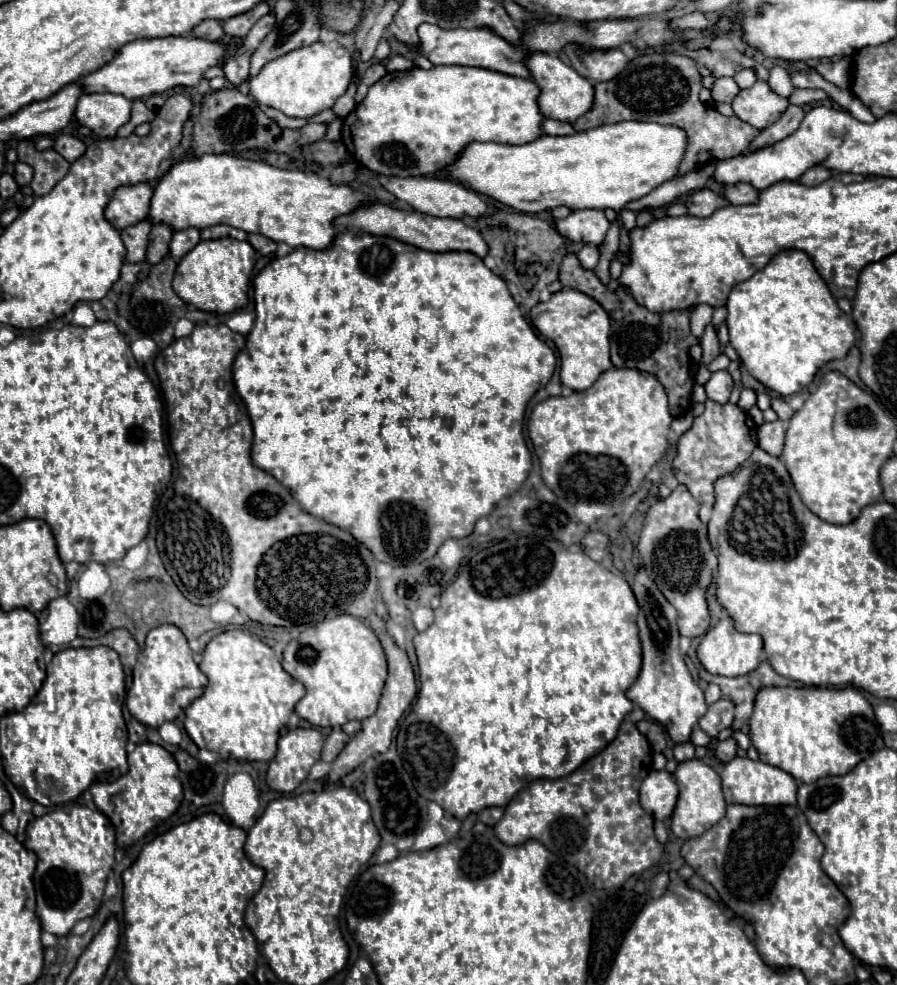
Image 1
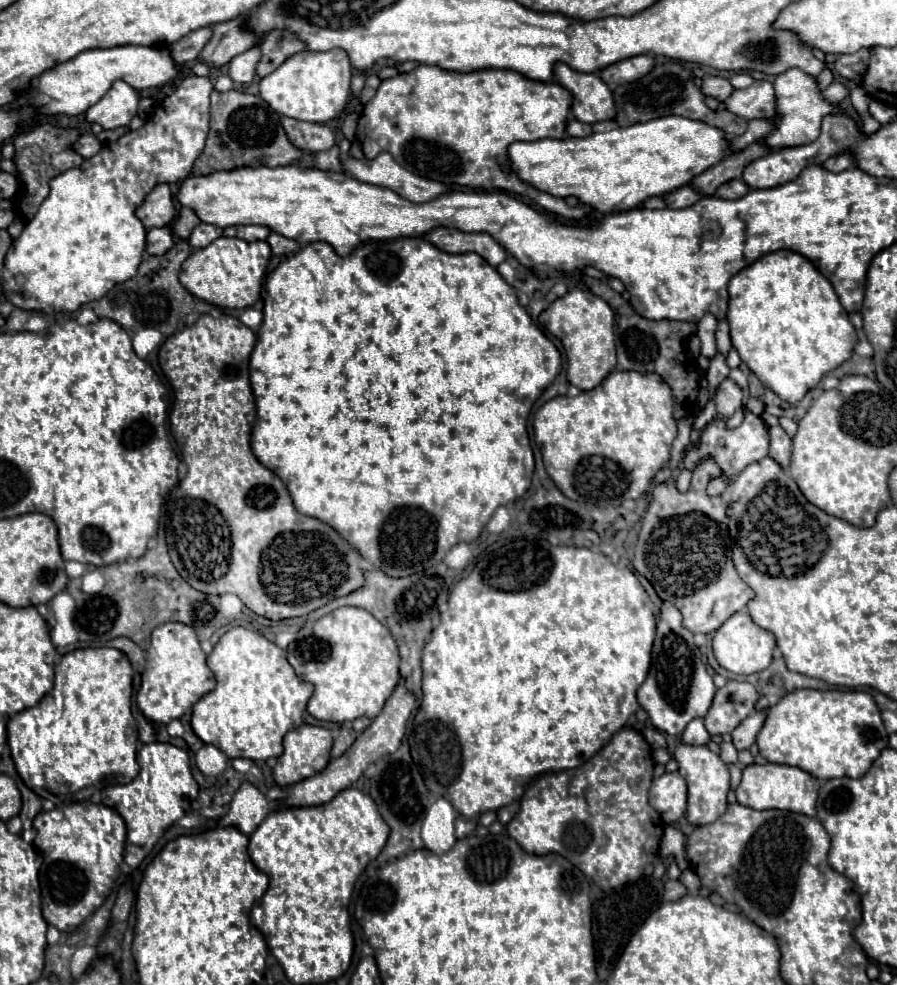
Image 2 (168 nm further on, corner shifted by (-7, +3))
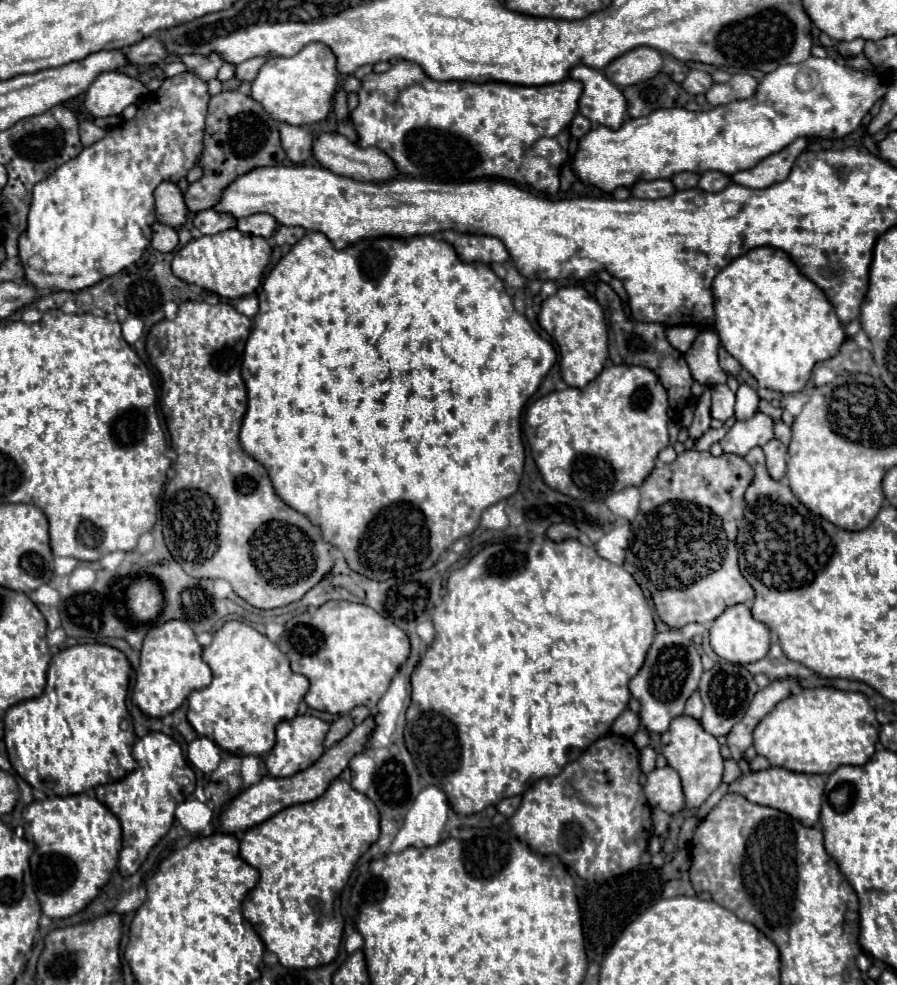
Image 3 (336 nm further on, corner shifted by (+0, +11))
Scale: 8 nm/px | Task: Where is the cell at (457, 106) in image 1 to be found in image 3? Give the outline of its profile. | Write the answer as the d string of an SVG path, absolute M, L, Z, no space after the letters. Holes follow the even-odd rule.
M400 60L384 74L372 72L366 78L362 78L362 86L358 90L358 106L350 112L350 120L358 132L358 144L362 148L374 146L374 148L382 150L384 154L388 154L394 160L394 166L402 176L420 178L420 180L436 180L436 182L468 182L468 180L476 180L476 178L506 178L510 182L516 182L518 186L526 186L536 192L556 194L560 188L560 170L568 158L570 122L572 122L574 114L578 112L578 100L580 100L582 90L584 90L582 82L568 78L564 82L546 84L546 86L512 86L512 84L502 84L502 82L482 82L482 84L466 82L466 94L464 94L462 82L436 82L436 80L428 78L418 64Z

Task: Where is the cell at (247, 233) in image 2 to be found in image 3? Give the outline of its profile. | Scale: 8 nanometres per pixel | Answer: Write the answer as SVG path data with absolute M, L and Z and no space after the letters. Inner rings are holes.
M252 214L246 218L238 220L238 230L244 234L254 234L254 236L262 236L262 238L270 238L276 230L276 218L270 214Z

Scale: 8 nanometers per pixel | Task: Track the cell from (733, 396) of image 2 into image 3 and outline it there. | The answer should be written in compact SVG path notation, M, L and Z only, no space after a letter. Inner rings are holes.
M726 384L712 386L712 406L710 414L712 418L718 418L722 422L730 420L734 416L734 392Z

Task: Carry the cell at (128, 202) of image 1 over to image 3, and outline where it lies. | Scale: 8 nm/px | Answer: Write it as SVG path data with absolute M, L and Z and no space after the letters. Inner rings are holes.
M162 182L156 188L156 216L158 222L180 228L188 222L188 208L182 190L172 182Z

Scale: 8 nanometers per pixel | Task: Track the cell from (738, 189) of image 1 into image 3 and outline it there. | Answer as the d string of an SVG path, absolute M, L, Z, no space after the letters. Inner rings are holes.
M704 172L698 180L698 188L704 192L720 192L730 184L730 178L722 172Z

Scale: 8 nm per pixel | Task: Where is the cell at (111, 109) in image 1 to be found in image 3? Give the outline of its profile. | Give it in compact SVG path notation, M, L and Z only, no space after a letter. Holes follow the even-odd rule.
M102 72L88 88L84 106L92 116L114 116L126 106L140 102L148 94L148 88L122 72Z

